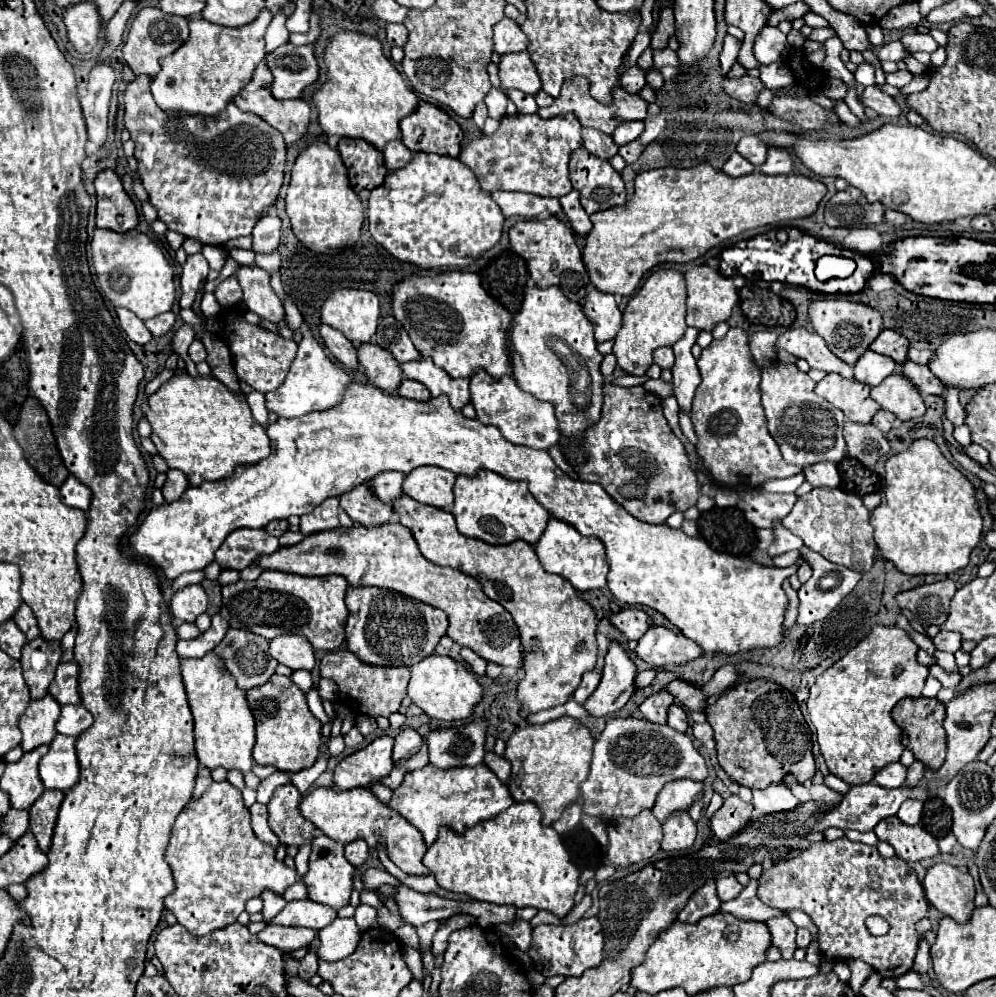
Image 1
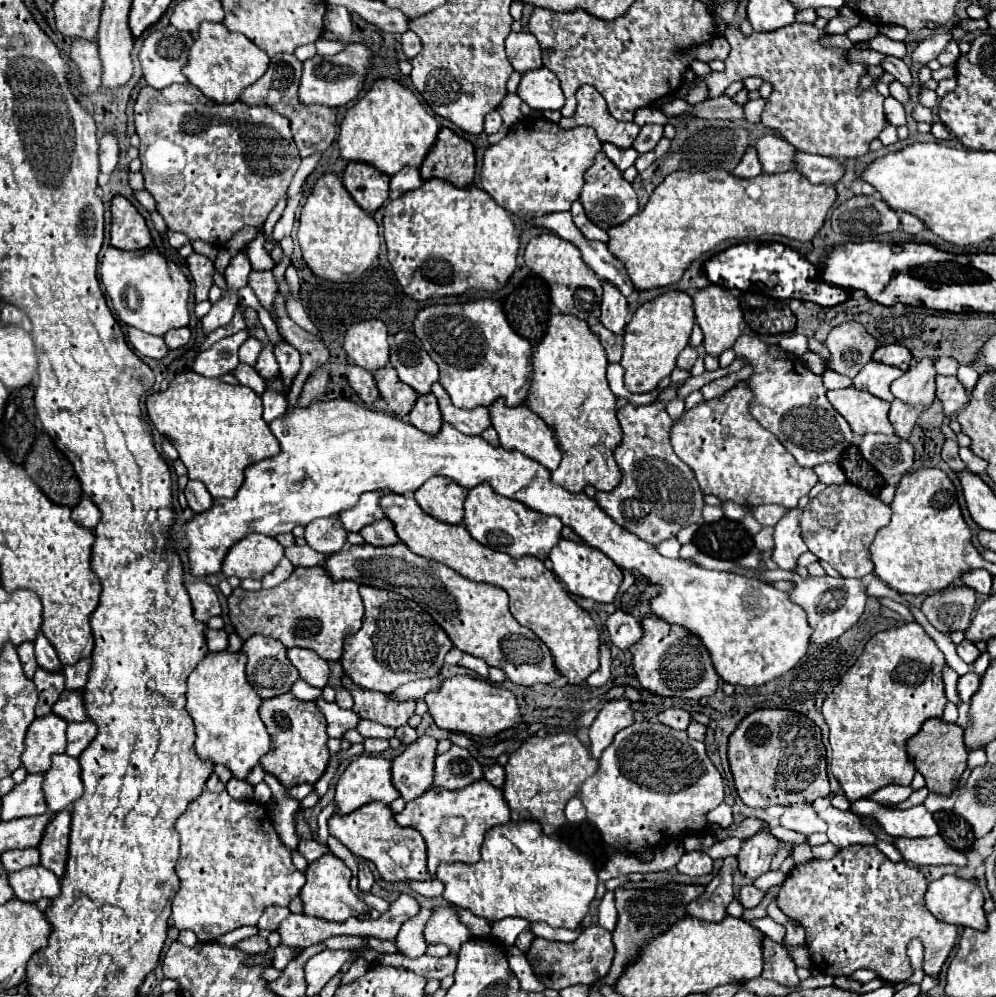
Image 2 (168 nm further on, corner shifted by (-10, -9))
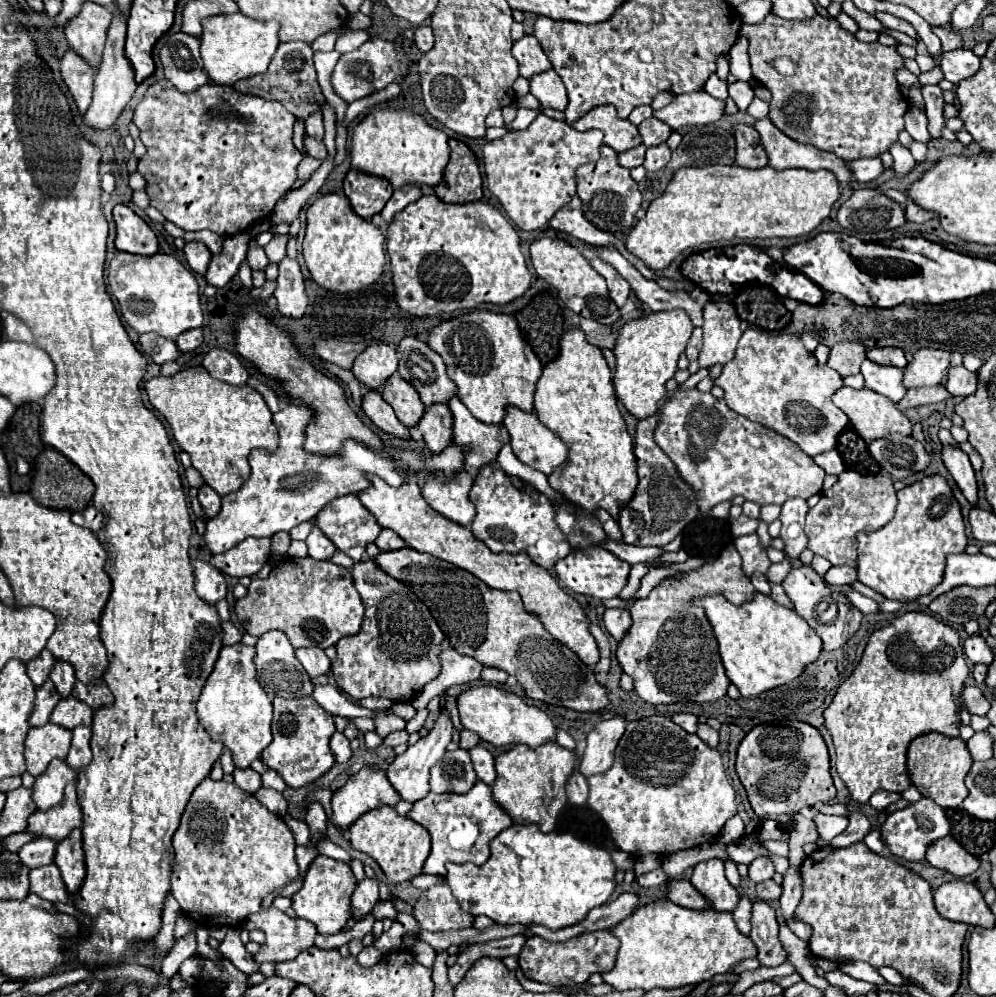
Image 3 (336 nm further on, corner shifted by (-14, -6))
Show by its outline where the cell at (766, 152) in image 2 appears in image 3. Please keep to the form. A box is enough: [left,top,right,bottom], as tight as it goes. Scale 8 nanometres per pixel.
[754,117,852,183]

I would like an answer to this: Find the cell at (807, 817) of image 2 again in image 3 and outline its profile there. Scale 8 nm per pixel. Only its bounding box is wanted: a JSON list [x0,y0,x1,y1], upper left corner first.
[812,813,848,841]

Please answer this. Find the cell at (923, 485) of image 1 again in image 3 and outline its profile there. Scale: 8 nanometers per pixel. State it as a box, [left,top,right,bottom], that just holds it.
[858,475,968,599]

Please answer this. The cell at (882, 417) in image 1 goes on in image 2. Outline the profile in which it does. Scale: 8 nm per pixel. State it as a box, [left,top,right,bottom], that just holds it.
[890,400,924,438]

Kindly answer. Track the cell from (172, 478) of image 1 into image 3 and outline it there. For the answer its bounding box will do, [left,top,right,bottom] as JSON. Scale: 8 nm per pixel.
[198,485,220,519]

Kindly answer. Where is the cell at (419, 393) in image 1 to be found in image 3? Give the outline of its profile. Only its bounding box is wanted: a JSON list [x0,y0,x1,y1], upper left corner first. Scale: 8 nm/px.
[418,403,452,453]

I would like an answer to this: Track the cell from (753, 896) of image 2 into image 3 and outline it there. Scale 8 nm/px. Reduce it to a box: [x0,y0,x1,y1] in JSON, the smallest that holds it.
[756,879,782,901]

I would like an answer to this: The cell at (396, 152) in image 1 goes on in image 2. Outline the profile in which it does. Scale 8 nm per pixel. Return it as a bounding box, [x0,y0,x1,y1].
[390,168,422,198]

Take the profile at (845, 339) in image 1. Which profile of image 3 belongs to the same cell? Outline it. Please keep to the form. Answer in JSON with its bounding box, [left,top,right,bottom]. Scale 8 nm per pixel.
[828,341,866,377]

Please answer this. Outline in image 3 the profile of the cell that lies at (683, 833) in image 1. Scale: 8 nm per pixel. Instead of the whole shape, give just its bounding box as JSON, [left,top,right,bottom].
[690,859,740,911]

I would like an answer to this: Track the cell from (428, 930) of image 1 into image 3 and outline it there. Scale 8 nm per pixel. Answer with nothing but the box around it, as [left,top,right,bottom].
[414,883,474,931]

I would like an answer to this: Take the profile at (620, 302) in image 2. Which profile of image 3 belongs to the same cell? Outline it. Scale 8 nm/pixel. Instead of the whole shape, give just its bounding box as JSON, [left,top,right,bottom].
[590,257,630,309]

